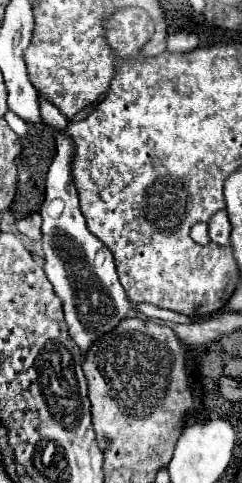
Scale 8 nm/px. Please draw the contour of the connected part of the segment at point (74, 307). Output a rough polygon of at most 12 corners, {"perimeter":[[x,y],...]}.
{"perimeter":[[57,129],[45,183],[45,273],[69,335],[87,351],[133,307],[113,253],[87,229],[71,181],[73,141]]}

